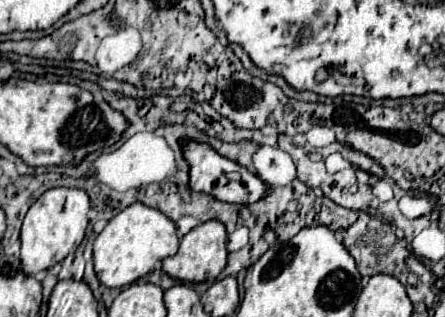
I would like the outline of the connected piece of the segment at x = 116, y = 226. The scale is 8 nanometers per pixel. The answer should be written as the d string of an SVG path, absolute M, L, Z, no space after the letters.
M135 202L109 220L105 230L97 236L93 246L95 272L101 284L109 288L123 288L153 270L157 260L173 256L179 248L177 228L171 218L155 208Z

